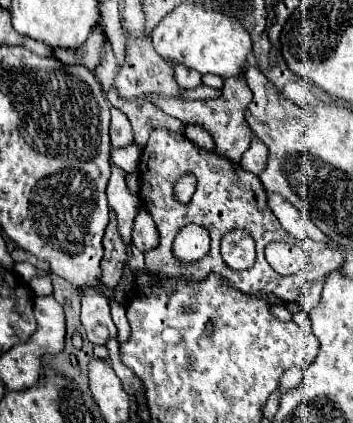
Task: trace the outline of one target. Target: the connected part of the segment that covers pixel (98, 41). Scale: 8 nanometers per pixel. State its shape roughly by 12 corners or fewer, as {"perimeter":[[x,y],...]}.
{"perimeter":[[97,24],[87,42],[75,50],[53,48],[63,64],[95,70],[103,54],[103,30]]}

